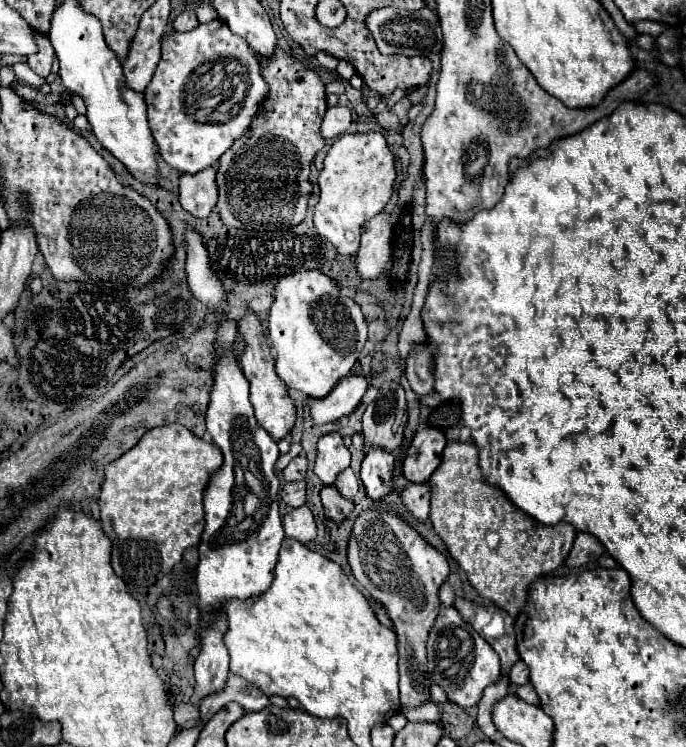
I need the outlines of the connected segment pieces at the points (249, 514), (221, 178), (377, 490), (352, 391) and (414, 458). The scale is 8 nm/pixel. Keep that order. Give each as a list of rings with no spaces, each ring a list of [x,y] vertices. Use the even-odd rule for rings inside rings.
[[[197,231],[185,233],[187,241],[187,279],[193,297],[205,303],[213,313],[219,315],[219,351],[215,365],[215,383],[211,391],[211,403],[207,409],[207,431],[213,443],[223,453],[223,465],[211,475],[205,487],[205,531],[199,543],[199,563],[195,571],[195,587],[199,593],[199,613],[201,617],[211,615],[213,623],[201,631],[201,653],[195,661],[195,693],[191,703],[199,703],[203,697],[213,695],[225,687],[229,675],[229,653],[223,643],[227,631],[227,619],[223,605],[231,599],[249,599],[261,595],[269,589],[277,565],[277,553],[281,541],[285,539],[281,517],[279,517],[279,479],[275,475],[275,461],[279,457],[277,443],[269,433],[257,423],[253,415],[253,405],[249,401],[249,383],[241,373],[233,353],[231,343],[237,333],[233,321],[223,321],[225,313],[225,293],[221,281],[209,267],[207,249]]]
[[[281,47],[275,51],[273,59],[261,57],[261,67],[263,77],[271,87],[267,113],[265,117],[257,117],[251,131],[221,155],[217,169],[217,209],[227,227],[291,229],[307,215],[313,189],[309,183],[309,165],[325,145],[319,131],[327,111],[325,85],[313,69],[293,61],[293,57],[289,57]],[[259,183],[263,185],[263,199]]]
[[[369,449],[363,465],[361,465],[361,479],[367,489],[367,495],[373,501],[379,501],[383,495],[393,491],[391,475],[393,475],[395,457],[385,453],[385,449]]]
[[[347,375],[343,377],[333,393],[329,393],[325,399],[313,399],[309,401],[311,417],[315,423],[333,423],[341,417],[351,415],[357,405],[361,403],[369,383],[363,375]]]
[[[427,427],[417,431],[407,447],[407,457],[403,463],[405,479],[413,483],[429,481],[431,473],[441,465],[441,451],[445,445],[447,439],[441,429]]]

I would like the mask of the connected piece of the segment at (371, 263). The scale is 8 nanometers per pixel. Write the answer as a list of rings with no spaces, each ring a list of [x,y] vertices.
[[[387,211],[369,219],[361,233],[361,247],[357,251],[357,271],[363,279],[377,277],[385,271],[393,251],[395,223]]]

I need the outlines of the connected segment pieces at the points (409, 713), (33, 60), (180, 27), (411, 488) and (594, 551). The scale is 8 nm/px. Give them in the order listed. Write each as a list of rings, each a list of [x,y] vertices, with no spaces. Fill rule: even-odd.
[[[425,703],[421,705],[419,709],[407,709],[401,713],[409,719],[409,721],[415,721],[415,723],[439,723],[441,721],[441,713],[439,713],[439,707],[435,703]]]
[[[37,33],[37,47],[39,47],[39,53],[35,55],[29,55],[29,67],[39,75],[39,77],[49,77],[51,73],[51,65],[53,65],[53,47],[49,43],[49,39],[41,33]]]
[[[183,11],[173,21],[173,29],[175,31],[191,31],[195,25],[197,25],[197,19],[195,19],[193,11]]]
[[[403,483],[401,489],[401,499],[407,505],[407,509],[419,517],[421,521],[425,521],[429,517],[429,497],[431,497],[431,485],[409,485]]]
[[[579,531],[573,543],[573,549],[569,551],[565,563],[569,567],[579,567],[579,565],[587,565],[589,561],[595,561],[603,555],[603,545],[597,541],[597,537]]]

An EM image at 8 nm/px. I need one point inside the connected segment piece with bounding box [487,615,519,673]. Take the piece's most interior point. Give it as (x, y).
(505, 645)

